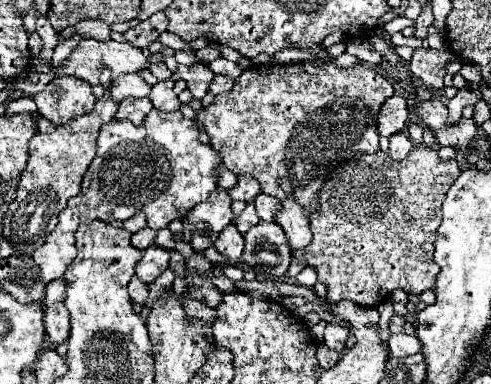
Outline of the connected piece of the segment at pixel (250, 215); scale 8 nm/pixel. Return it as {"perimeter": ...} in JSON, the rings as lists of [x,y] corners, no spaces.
{"perimeter":[[[249,203],[249,205],[241,211],[241,215],[233,219],[233,223],[235,223],[237,231],[241,231],[241,233],[247,233],[253,225],[257,225],[257,223],[259,223],[259,217],[257,217],[257,213],[255,213],[253,203]]]}

